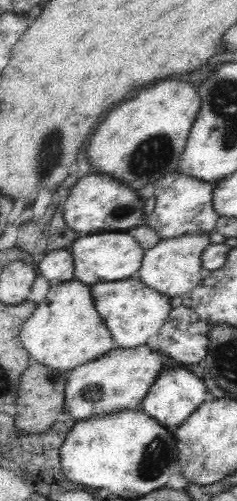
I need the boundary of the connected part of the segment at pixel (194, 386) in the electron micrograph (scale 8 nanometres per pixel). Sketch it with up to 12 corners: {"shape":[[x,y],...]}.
{"shape":[[165,365],[141,409],[173,431],[206,400],[187,366]]}

